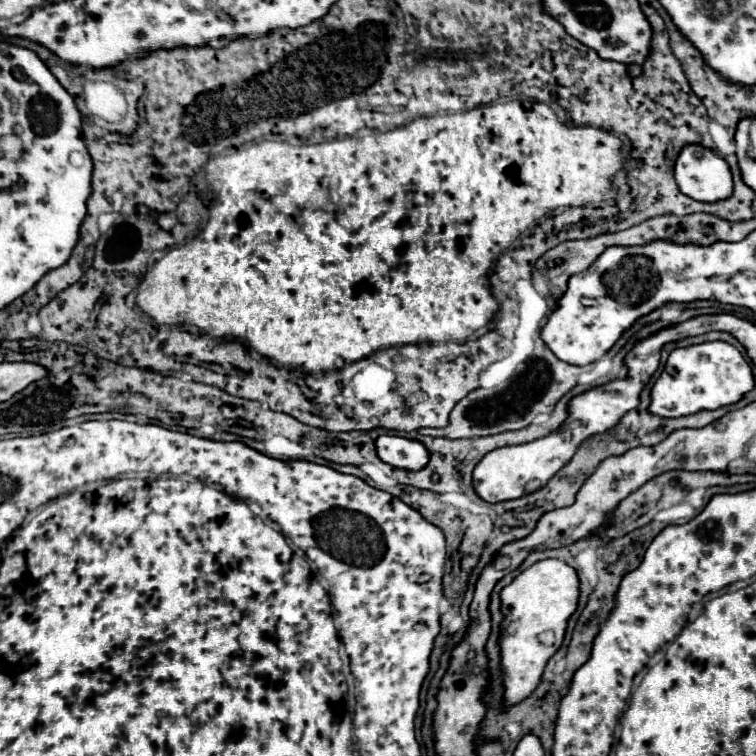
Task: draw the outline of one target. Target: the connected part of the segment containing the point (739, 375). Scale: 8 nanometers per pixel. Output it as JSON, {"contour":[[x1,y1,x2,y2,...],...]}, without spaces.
{"contour":[[708,341,674,349,662,375,650,391,648,411,658,417,684,417,702,409,718,409,736,403,754,387,752,369,742,353,724,341]]}

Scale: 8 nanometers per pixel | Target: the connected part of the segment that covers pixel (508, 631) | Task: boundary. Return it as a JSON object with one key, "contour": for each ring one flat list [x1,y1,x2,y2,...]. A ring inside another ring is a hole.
{"contour":[[544,559,544,561,534,563,532,567,524,569,518,577,514,577,514,581,500,591,500,601,502,601,500,611,504,615,504,619,502,619,502,635,500,635,500,665,502,665,502,685,504,685,502,705,506,709,518,705,520,701,524,701,538,687,546,661,556,653,556,649,560,647,560,643,564,639,566,619,576,611,578,595,580,595,580,591,578,591,578,575,570,565,566,565,560,559],[544,631,554,633,554,641,550,645,540,639,540,635]]}

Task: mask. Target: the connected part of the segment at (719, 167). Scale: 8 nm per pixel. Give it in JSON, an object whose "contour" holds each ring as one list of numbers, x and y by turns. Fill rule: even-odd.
{"contour":[[684,145,674,171,680,191,696,201,714,203,732,195,730,167,708,147]]}

